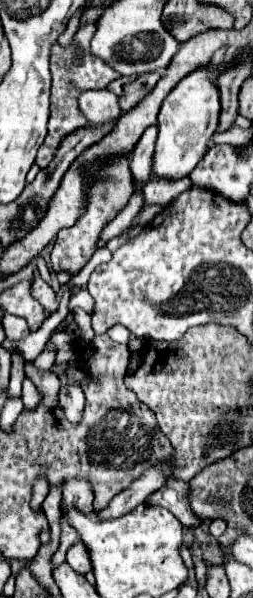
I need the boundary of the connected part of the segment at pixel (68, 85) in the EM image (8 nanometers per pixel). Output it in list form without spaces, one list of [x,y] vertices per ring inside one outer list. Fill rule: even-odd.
[[[84,24],[80,26],[80,30],[76,32],[76,38],[72,42],[70,48],[62,48],[60,44],[54,46],[52,50],[52,60],[50,60],[50,70],[52,70],[52,96],[50,96],[50,122],[48,122],[48,134],[46,134],[46,140],[44,144],[40,146],[38,150],[38,162],[40,164],[46,164],[48,160],[52,160],[56,148],[58,148],[58,142],[62,140],[62,136],[66,132],[70,132],[70,114],[68,110],[74,110],[74,128],[78,126],[84,126],[86,124],[86,118],[82,116],[82,112],[78,110],[78,94],[84,92],[84,90],[104,90],[108,86],[108,82],[116,80],[118,74],[114,74],[114,70],[110,70],[110,66],[106,66],[102,60],[98,58],[90,58],[90,52],[88,52],[88,44],[90,44],[90,38],[94,34],[94,24]],[[74,44],[82,46],[84,48],[84,58],[82,58],[82,64],[80,66],[72,66],[72,58],[74,58]]]

